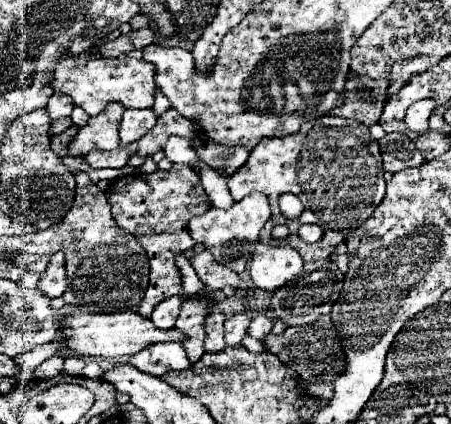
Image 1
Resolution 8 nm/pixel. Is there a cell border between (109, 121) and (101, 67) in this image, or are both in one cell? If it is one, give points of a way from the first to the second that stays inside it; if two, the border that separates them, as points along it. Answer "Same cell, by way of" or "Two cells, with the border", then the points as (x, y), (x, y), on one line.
Two cells, with the border (91, 117), (98, 117), (101, 113), (105, 113), (109, 105), (111, 104), (122, 105), (123, 109), (125, 109)

